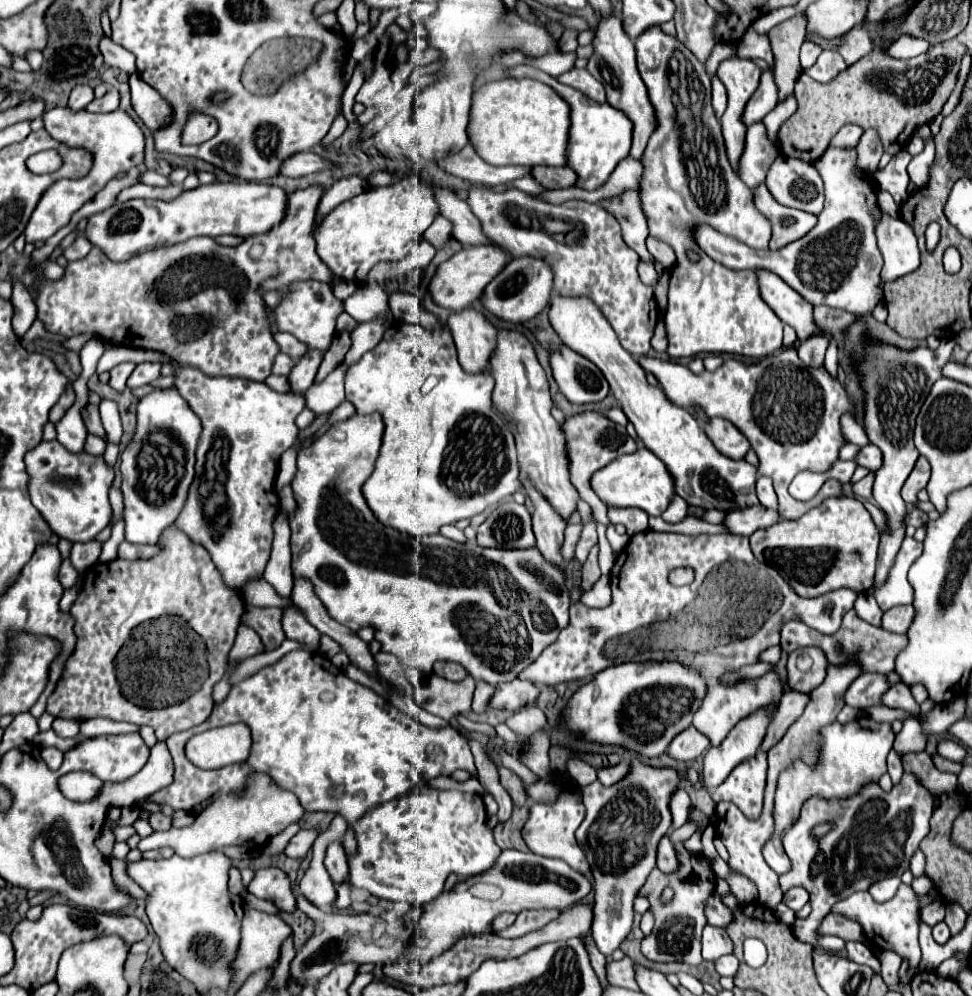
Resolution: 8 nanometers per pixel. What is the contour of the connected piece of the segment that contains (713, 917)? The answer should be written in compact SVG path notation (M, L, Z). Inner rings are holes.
M713 895L713 897L709 899L709 907L705 909L705 913L707 913L709 925L717 925L717 927L727 927L727 925L733 923L733 919L735 919L733 911L731 911L717 895Z

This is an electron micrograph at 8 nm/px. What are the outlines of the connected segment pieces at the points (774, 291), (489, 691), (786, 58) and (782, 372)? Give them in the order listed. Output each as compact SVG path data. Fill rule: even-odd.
M757 269L755 275L757 275L757 285L759 285L763 301L775 311L775 315L783 323L791 325L797 331L797 337L801 341L819 331L813 323L813 315L811 315L813 305L811 303L807 303L797 291L793 291L775 273Z
M477 681L477 691L475 691L475 699L473 699L473 711L475 713L485 713L489 709L489 701L495 693L495 687L485 683L485 681Z
M805 11L779 23L769 33L775 55L775 83L779 87L779 101L793 93L793 85L801 75L799 49L805 41L805 33L807 33Z
M785 347L763 357L759 363L727 359L717 371L705 371L701 375L691 373L681 363L651 357L641 357L639 365L659 379L661 389L671 403L685 407L691 413L693 407L699 405L709 417L725 417L743 431L759 457L759 473L773 479L779 497L779 515L783 519L797 519L827 497L843 495L837 479L825 481L821 491L805 503L793 499L787 491L799 471L829 471L833 467L839 459L839 449L847 443L841 431L841 415L851 413L857 419L855 401L837 377L831 377L823 365L805 367L795 347Z

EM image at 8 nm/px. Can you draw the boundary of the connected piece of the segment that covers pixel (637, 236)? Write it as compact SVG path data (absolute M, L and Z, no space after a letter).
M623 195L621 199L609 199L609 203L601 203L607 211L613 215L621 215L621 227L623 227L623 239L625 243L635 249L641 257L641 261L649 261L655 265L657 275L663 275L663 265L657 263L653 255L649 255L645 239L649 235L645 213L639 207L639 195Z

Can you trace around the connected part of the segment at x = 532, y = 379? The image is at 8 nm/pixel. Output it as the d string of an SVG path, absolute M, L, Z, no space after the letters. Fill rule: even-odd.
M499 329L497 345L489 359L489 365L495 379L493 407L503 415L509 431L515 437L521 471L527 475L531 485L549 501L553 511L557 511L563 521L569 521L569 517L577 511L579 493L569 479L565 433L551 415L551 409L555 405L549 393L549 381L545 369L537 361L533 345L519 331Z

